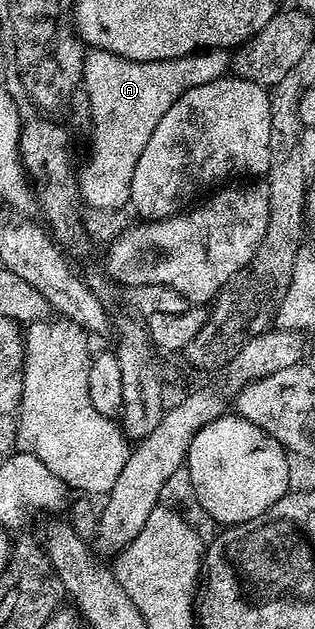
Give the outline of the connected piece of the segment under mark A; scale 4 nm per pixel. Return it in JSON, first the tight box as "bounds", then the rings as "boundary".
{"bounds":[76,49,230,210],"boundary":[[[90,49],[81,66],[81,81],[84,97],[89,97],[93,139],[89,142],[89,159],[76,171],[84,205],[94,210],[128,207],[135,164],[139,164],[139,155],[147,148],[155,124],[163,120],[163,112],[167,112],[183,92],[224,78],[230,70],[229,50],[199,50],[171,60],[132,62],[106,50]]]}

